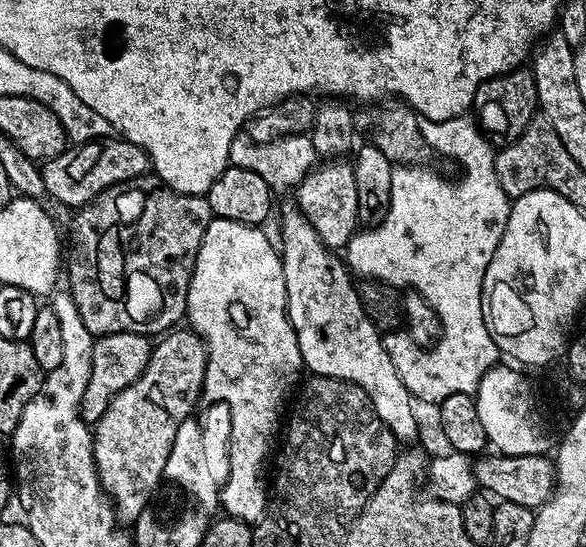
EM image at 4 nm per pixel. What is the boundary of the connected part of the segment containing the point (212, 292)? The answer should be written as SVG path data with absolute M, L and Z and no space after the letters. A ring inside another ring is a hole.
M214 239L205 242L204 246L198 249L194 273L188 286L188 313L186 319L187 322L192 322L189 323L191 330L195 331L204 340L204 348L208 354L208 364L206 365L206 373L204 374L203 398L208 403L224 403L230 409L230 477L220 494L220 506L225 516L255 525L260 522L260 518L268 510L270 495L266 487L264 491L264 462L268 459L268 450L272 447L272 438L275 437L276 430L278 430L278 435L282 427L280 406L287 401L288 394L292 391L292 386L296 382L296 386L301 382L302 374L300 375L300 371L303 372L305 366L302 361L302 353L298 349L298 337L290 325L290 317L286 309L286 277L282 273L282 261L280 260L277 248L275 246L260 247L257 251L252 251L252 243L248 239Z

